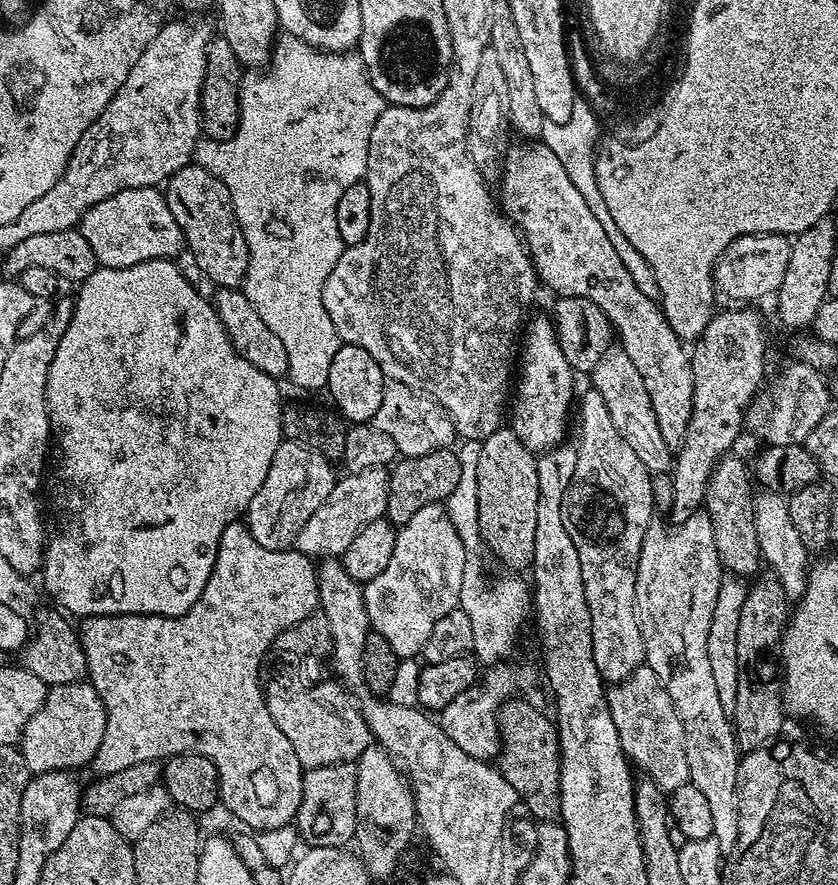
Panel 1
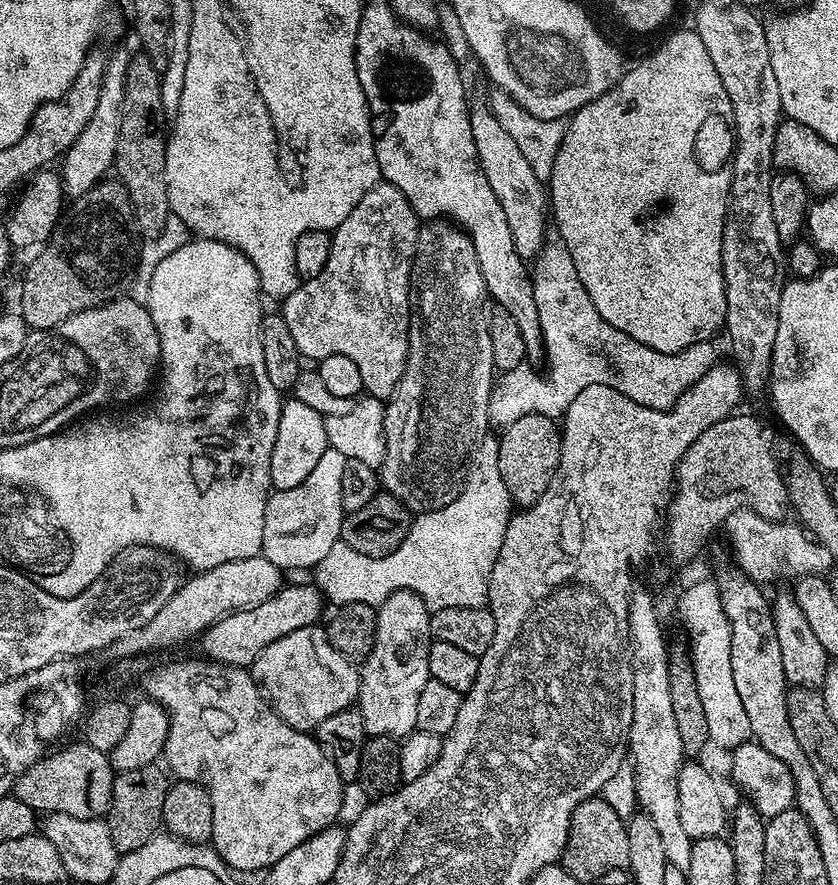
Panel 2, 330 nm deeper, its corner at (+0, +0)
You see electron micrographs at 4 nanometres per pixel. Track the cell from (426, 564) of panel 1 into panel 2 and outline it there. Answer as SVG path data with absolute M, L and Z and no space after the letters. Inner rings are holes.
M410 590L392 592L376 608L376 633L370 654L359 665L358 707L367 735L403 738L417 729L418 698L430 679L430 610L418 594Z

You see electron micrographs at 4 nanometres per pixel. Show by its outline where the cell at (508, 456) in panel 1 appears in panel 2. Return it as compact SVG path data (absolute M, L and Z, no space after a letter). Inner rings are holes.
M526 414L518 418L518 422L510 422L510 426L499 433L498 470L513 505L529 508L546 494L546 486L550 486L558 470L561 435L561 425L553 417L542 414Z

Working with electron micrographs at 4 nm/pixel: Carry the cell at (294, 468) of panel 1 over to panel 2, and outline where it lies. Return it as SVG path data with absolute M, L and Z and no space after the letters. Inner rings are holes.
M328 447L314 470L298 486L269 495L262 526L261 556L281 570L312 570L326 558L330 546L341 543L340 527L346 515L342 506L342 474L347 461L338 450Z

